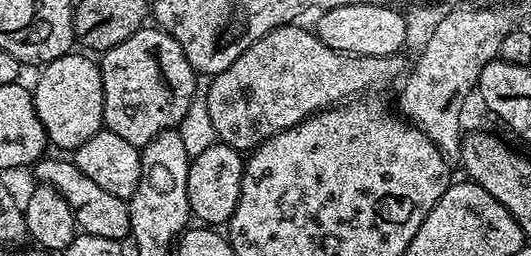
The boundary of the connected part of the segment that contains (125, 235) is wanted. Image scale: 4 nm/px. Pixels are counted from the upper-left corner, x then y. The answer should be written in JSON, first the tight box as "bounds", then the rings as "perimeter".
{"bounds":[34,157,132,240],"perimeter":[[[45,157],[35,164],[34,172],[36,171],[37,177],[40,178],[37,180],[43,186],[58,189],[58,193],[66,197],[66,205],[70,205],[74,213],[74,221],[81,232],[93,234],[94,237],[127,240],[132,234],[132,226],[126,200],[122,197],[114,197],[114,193],[100,188],[91,177],[86,177],[86,173],[82,173],[82,169],[78,169],[78,165],[71,158],[60,158],[64,159]]]}

